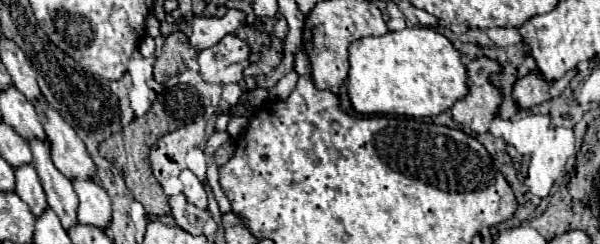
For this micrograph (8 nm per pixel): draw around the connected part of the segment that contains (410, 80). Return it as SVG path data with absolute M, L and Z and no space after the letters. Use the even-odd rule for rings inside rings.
M407 27L403 31L389 31L381 37L363 37L349 47L349 85L347 95L351 107L357 113L371 115L409 115L409 117L437 117L439 113L447 111L455 101L467 95L465 83L465 67L461 63L459 51L451 45L451 41L431 29L431 27Z

